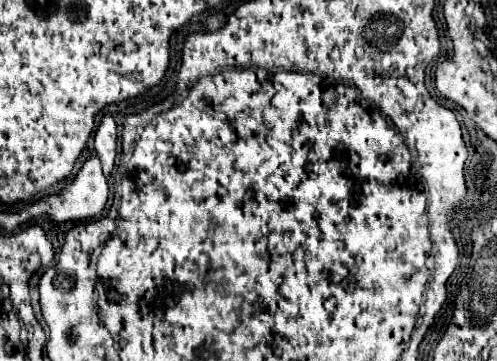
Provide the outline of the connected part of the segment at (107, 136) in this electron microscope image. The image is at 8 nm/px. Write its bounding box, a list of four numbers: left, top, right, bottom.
[94,115,116,177]

